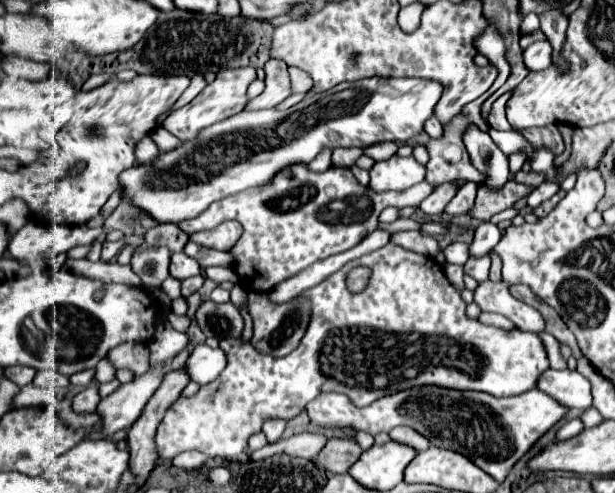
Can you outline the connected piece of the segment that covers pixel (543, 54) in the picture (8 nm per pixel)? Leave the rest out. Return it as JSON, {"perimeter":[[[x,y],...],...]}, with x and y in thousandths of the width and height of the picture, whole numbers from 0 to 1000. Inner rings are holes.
{"perimeter":[[[875,83],[865,87],[852,103],[852,132],[859,144],[881,144],[894,132],[894,87],[891,83]]]}

